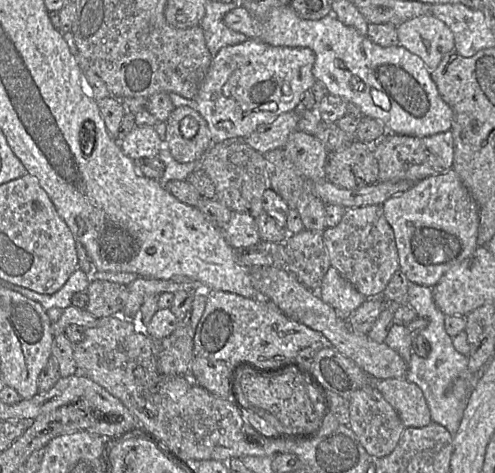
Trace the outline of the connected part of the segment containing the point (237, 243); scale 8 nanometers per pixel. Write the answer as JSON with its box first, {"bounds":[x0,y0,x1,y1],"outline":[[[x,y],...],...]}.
{"bounds":[219,212,261,249],"outline":[[[232,212],[229,222],[219,228],[234,249],[249,247],[261,241],[255,218],[247,213]]]}

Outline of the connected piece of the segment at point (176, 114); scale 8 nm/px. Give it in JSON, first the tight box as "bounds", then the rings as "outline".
{"bounds":[165,106,213,163],"outline":[[[189,106],[175,107],[166,120],[165,147],[181,163],[200,160],[213,144],[205,119]]]}

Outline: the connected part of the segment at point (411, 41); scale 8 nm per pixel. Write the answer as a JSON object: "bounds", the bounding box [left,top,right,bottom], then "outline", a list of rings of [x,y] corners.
{"bounds":[397,15,455,71],"outline":[[[432,15],[415,17],[397,25],[397,34],[399,45],[419,56],[430,71],[455,49],[450,28]]]}

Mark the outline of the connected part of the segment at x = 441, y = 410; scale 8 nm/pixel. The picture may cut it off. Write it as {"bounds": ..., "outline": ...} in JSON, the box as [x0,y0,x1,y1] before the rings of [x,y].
{"bounds":[405,282,478,436],"outline":[[[409,282],[405,303],[414,309],[418,318],[428,320],[427,327],[419,335],[423,336],[431,347],[426,358],[421,358],[414,351],[411,351],[405,378],[416,384],[423,392],[432,422],[443,426],[454,436],[459,429],[469,398],[478,382],[478,374],[468,370],[468,357],[455,350],[453,339],[445,330],[444,319],[446,315],[436,306],[432,288]]]}

